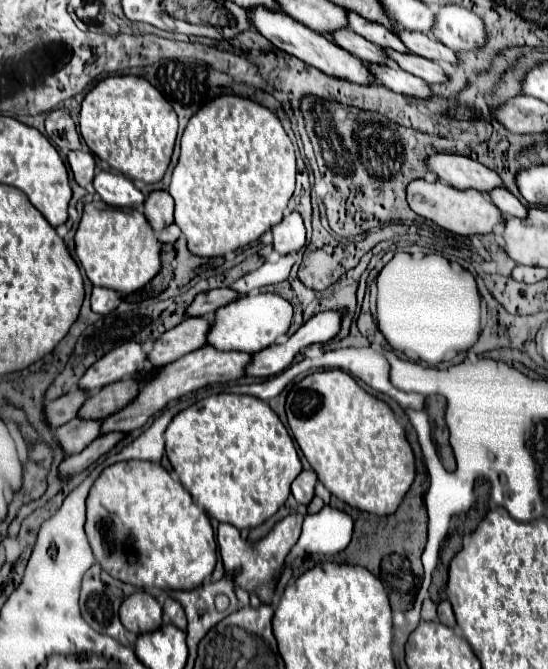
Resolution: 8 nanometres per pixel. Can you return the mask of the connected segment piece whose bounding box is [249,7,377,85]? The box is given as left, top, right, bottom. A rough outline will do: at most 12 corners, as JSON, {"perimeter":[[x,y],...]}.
{"perimeter":[[249,11],[275,47],[325,75],[377,85],[359,57],[283,11]]}

